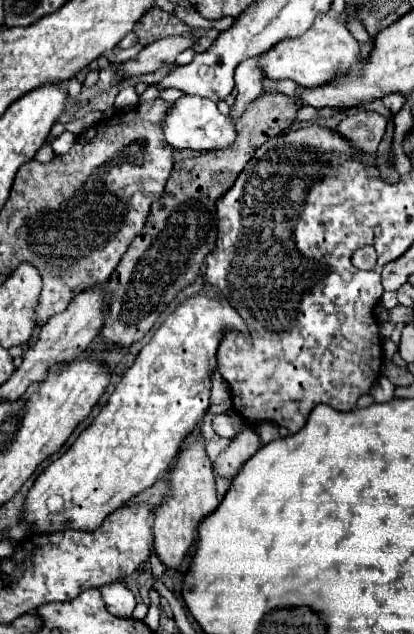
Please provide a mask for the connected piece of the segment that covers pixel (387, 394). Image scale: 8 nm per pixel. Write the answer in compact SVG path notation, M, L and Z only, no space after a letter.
M378 380L374 386L372 386L372 390L370 390L370 394L374 396L374 400L376 402L390 402L392 398L394 398L394 384L390 382L390 380Z

